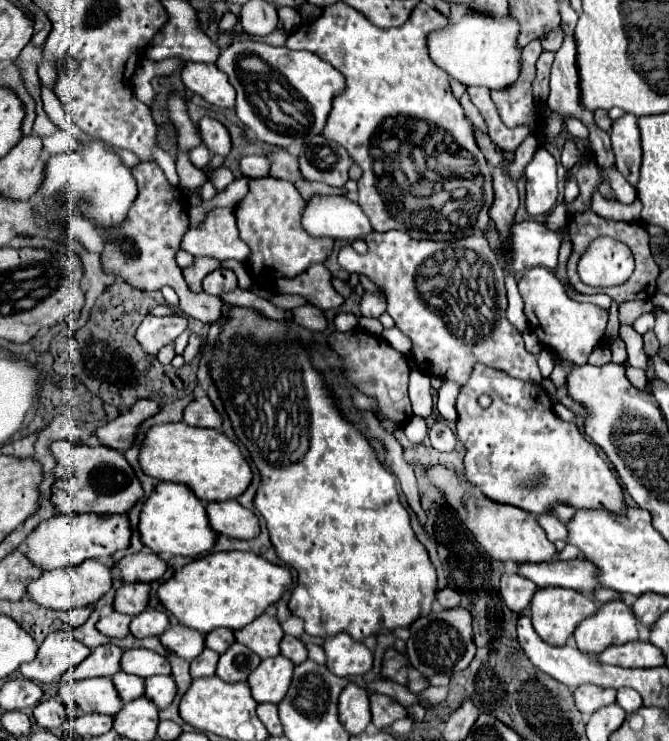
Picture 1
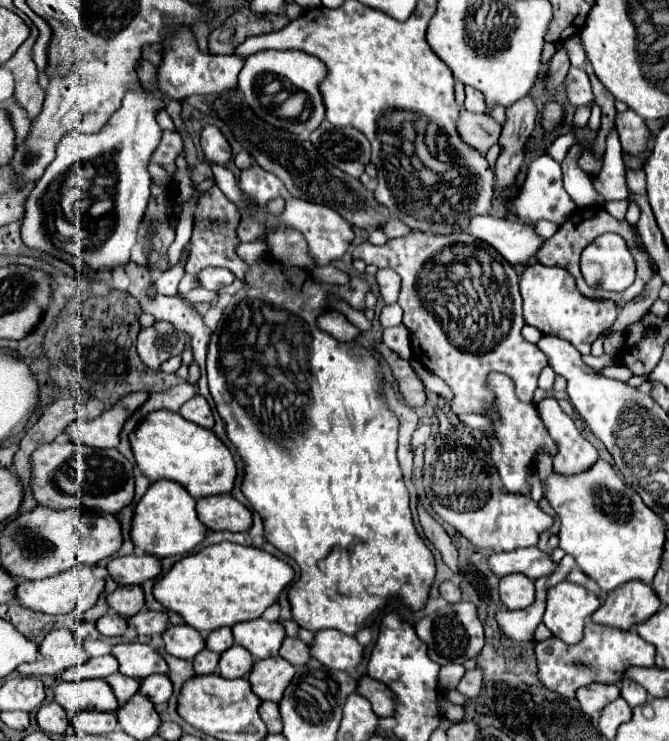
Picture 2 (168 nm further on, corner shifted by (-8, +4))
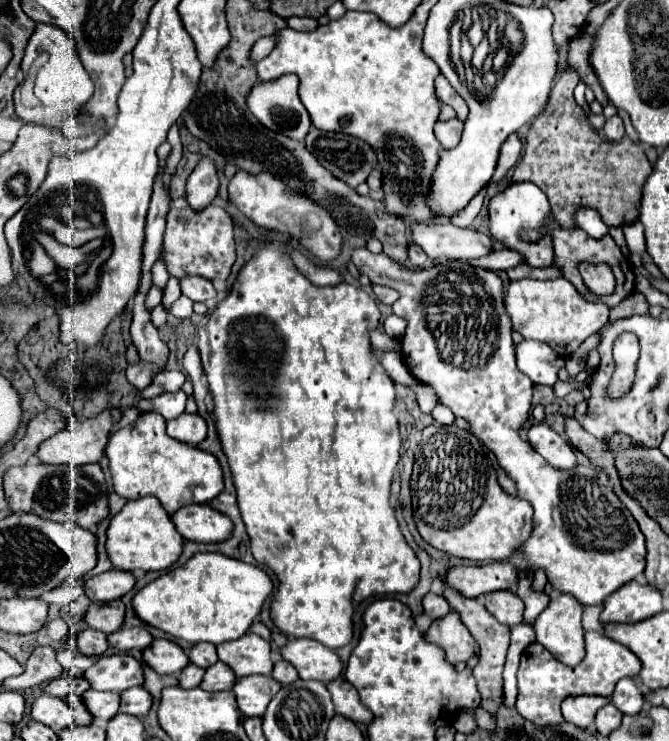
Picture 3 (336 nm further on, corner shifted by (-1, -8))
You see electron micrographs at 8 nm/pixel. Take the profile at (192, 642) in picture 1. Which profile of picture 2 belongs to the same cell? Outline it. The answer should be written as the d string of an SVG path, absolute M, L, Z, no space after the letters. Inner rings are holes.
M187 624L169 626L163 632L163 642L165 642L165 650L171 656L183 658L183 660L193 660L205 648L205 640L201 638L201 634L189 628Z

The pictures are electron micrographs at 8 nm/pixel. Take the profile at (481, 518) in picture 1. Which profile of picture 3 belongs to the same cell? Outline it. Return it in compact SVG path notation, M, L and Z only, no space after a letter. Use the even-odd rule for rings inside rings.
M434 422L422 430L422 440L414 456L414 520L428 544L474 562L506 560L518 554L520 544L530 538L534 528L532 506L500 488L496 480L496 458L478 438L468 430Z

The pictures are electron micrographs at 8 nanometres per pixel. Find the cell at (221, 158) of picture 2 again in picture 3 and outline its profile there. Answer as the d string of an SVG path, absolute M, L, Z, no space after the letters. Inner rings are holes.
M208 156L200 158L198 166L194 168L186 184L186 198L190 202L190 208L194 210L206 208L218 194L218 184L220 184L220 172L216 168L216 162Z

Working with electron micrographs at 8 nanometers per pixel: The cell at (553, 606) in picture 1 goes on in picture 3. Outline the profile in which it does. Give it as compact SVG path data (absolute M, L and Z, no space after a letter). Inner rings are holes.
M558 594L534 622L536 640L566 666L576 666L584 658L582 606L574 596Z

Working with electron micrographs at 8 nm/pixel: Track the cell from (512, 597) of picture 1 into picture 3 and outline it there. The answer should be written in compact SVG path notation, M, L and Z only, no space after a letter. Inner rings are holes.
M498 590L484 596L484 606L500 624L514 626L520 624L524 614L524 602L512 590Z

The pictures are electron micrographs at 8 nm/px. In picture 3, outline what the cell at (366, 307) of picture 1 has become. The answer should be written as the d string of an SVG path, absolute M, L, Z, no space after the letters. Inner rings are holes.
M372 284L372 290L378 296L378 300L384 302L384 304L394 304L398 300L398 292L388 288L388 286L376 286L376 284Z

